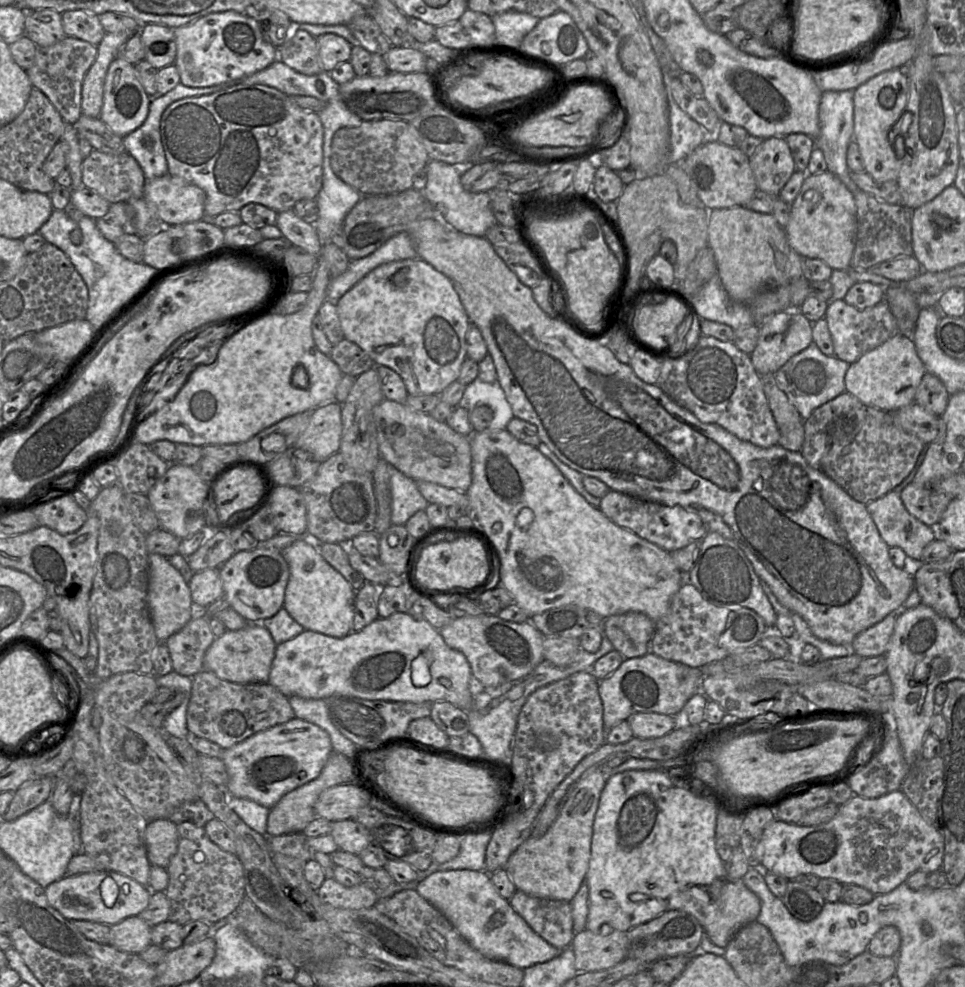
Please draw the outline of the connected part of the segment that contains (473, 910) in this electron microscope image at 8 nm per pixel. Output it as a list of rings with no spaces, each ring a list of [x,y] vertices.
[[[437,871],[420,881],[416,891],[449,920],[465,941],[489,959],[525,969],[562,953],[535,933],[509,901],[499,895],[485,871]]]

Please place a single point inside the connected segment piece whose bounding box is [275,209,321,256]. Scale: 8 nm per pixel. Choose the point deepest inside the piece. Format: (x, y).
(300, 233)

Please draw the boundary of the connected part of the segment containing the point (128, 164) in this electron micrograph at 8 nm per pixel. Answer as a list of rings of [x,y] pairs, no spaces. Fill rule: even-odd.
[[[93,150],[82,162],[82,184],[110,203],[144,196],[146,178],[127,151],[112,155]]]

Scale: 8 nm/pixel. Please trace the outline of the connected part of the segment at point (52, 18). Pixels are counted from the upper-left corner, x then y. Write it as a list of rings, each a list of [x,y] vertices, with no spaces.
[[[52,9],[27,11],[25,34],[36,46],[47,47],[66,37],[61,14]]]

